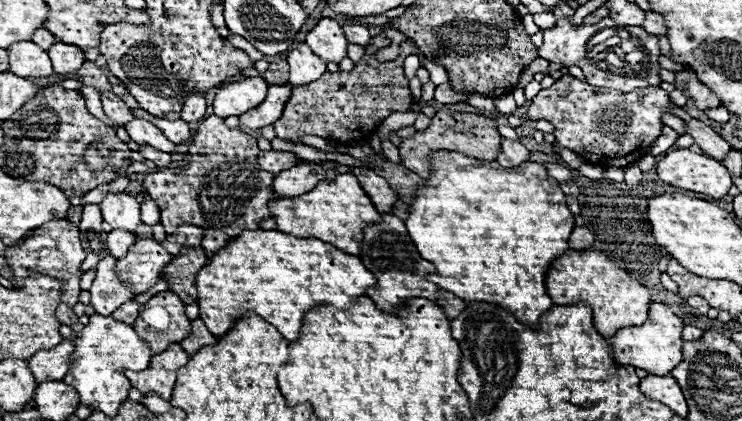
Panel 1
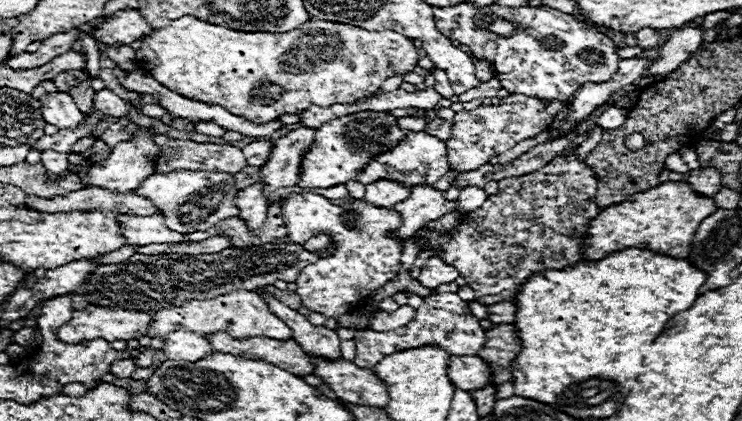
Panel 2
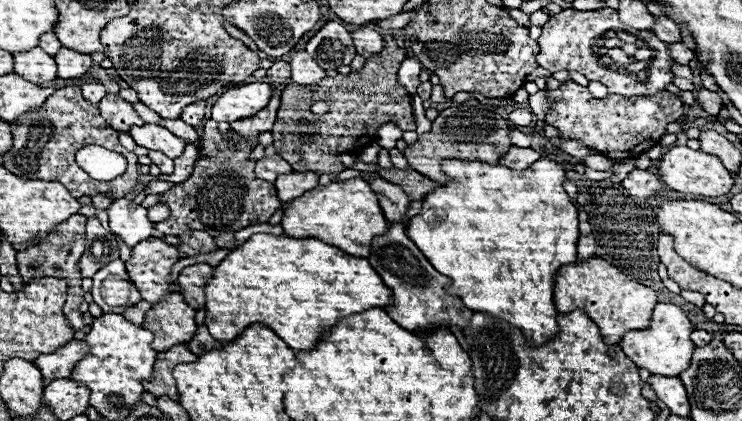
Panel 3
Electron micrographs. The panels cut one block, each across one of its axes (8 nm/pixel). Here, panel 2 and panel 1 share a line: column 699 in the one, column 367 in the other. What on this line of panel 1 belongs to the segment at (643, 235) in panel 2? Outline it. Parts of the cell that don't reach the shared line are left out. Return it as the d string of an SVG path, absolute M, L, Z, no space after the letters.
M336 174L334 178L324 178L314 190L302 196L276 198L270 204L270 210L280 232L288 232L296 238L318 238L334 244L346 254L360 254L364 226L380 222L380 214L354 174Z

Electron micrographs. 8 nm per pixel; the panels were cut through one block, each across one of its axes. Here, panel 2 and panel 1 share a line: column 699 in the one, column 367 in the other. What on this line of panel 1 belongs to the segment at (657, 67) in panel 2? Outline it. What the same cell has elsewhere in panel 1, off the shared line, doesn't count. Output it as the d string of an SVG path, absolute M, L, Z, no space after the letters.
M346 24L344 26L344 34L346 34L346 38L348 38L348 42L350 44L360 44L360 46L370 46L370 40L372 40L372 36L370 36L370 30L368 30L368 26L360 26L360 24Z

